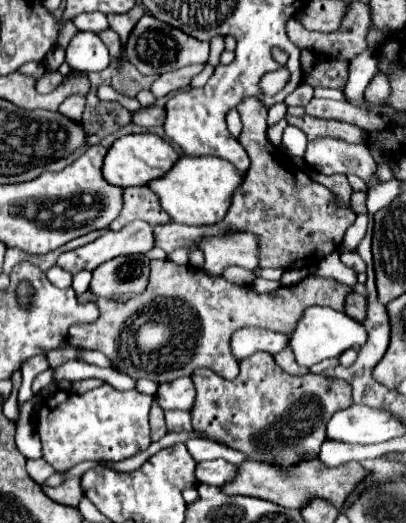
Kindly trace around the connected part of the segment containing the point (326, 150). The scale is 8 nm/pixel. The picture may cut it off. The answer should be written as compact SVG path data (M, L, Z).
M322 136L308 142L304 160L320 174L356 174L368 188L376 186L376 162L366 144L350 144L338 138Z

